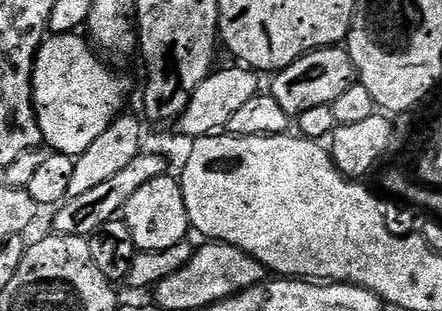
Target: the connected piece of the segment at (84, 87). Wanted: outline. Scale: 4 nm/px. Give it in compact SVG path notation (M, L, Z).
M79 32L49 36L38 51L32 72L32 102L36 105L43 144L49 145L49 150L75 158L81 157L90 143L121 116L124 105L123 79L111 73L104 66L105 58L80 36Z

